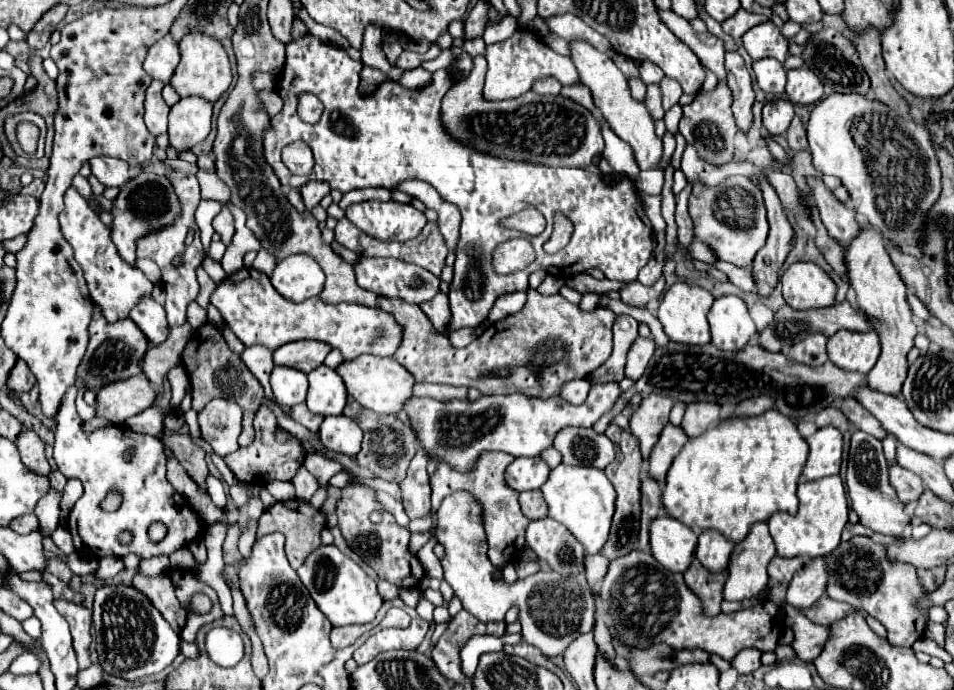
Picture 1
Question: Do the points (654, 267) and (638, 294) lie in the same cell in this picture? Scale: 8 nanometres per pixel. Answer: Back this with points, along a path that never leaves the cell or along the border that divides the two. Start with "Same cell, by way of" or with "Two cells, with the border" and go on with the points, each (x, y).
Two cells, with the border (637, 280), (640, 281), (643, 285), (652, 286), (659, 280), (662, 274)

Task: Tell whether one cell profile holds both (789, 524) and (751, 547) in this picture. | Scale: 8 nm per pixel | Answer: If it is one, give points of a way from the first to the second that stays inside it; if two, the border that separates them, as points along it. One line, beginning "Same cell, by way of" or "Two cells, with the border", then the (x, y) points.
Two cells, with the border (768, 522), (768, 528), (771, 537), (773, 538), (773, 541), (776, 545), (777, 556)

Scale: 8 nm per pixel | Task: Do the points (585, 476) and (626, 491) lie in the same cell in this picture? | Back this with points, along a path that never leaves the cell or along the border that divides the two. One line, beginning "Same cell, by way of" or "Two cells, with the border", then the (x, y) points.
Two cells, with the border (599, 553), (609, 536), (616, 499), (615, 488), (607, 479), (604, 470)

